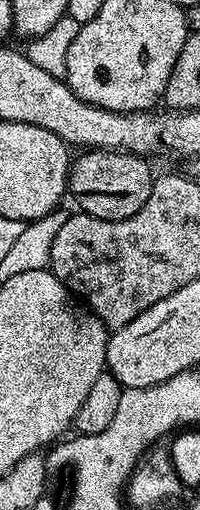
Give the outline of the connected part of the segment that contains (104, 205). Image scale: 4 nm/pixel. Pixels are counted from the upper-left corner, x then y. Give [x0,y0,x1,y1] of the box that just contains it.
[68,150,154,220]

